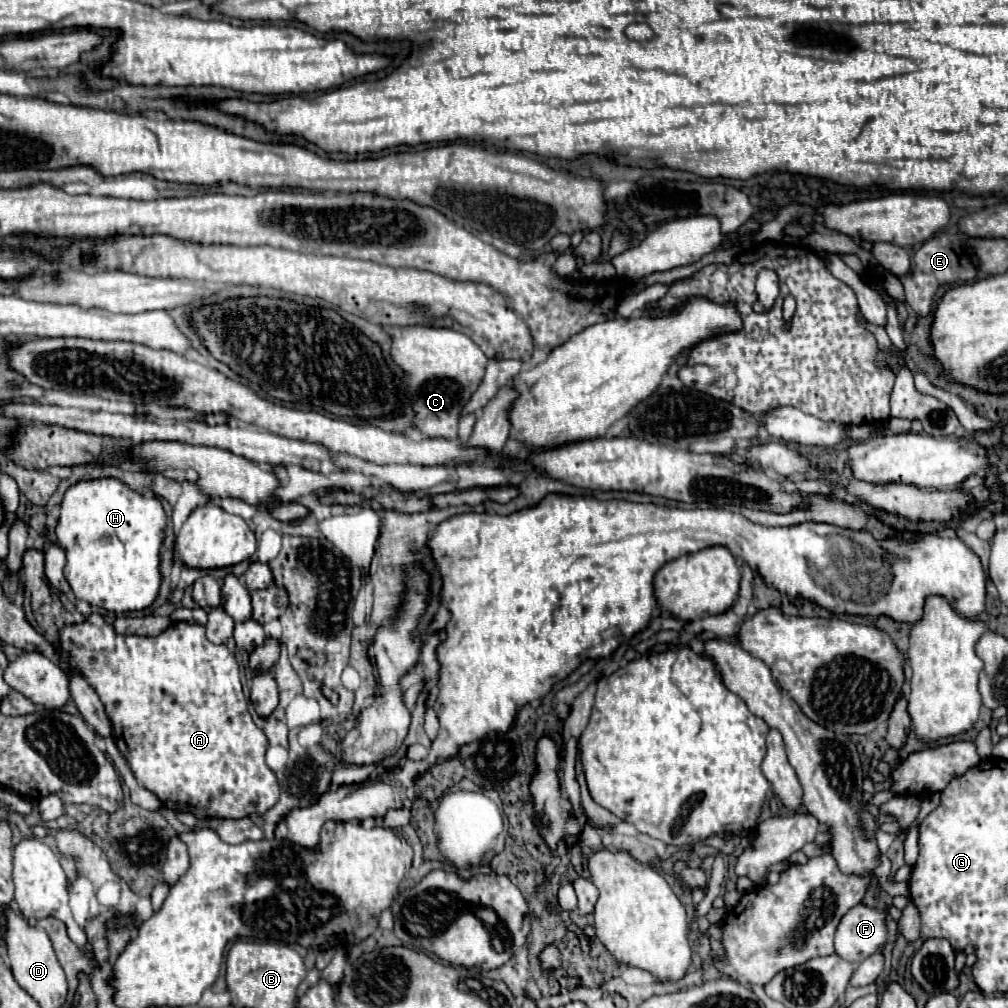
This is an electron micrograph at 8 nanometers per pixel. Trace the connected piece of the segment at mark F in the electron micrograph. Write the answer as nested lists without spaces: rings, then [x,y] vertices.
[[[857,904],[841,918],[837,926],[835,952],[853,964],[859,964],[881,950],[887,938],[887,910]]]

